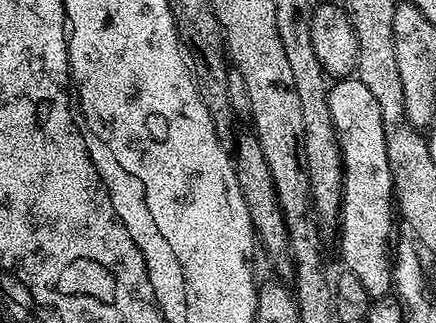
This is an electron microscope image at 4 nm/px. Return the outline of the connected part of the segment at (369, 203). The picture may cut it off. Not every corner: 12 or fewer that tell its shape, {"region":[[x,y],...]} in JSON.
{"region":[[355,76],[328,103],[344,161],[343,269],[393,293],[382,112]]}

